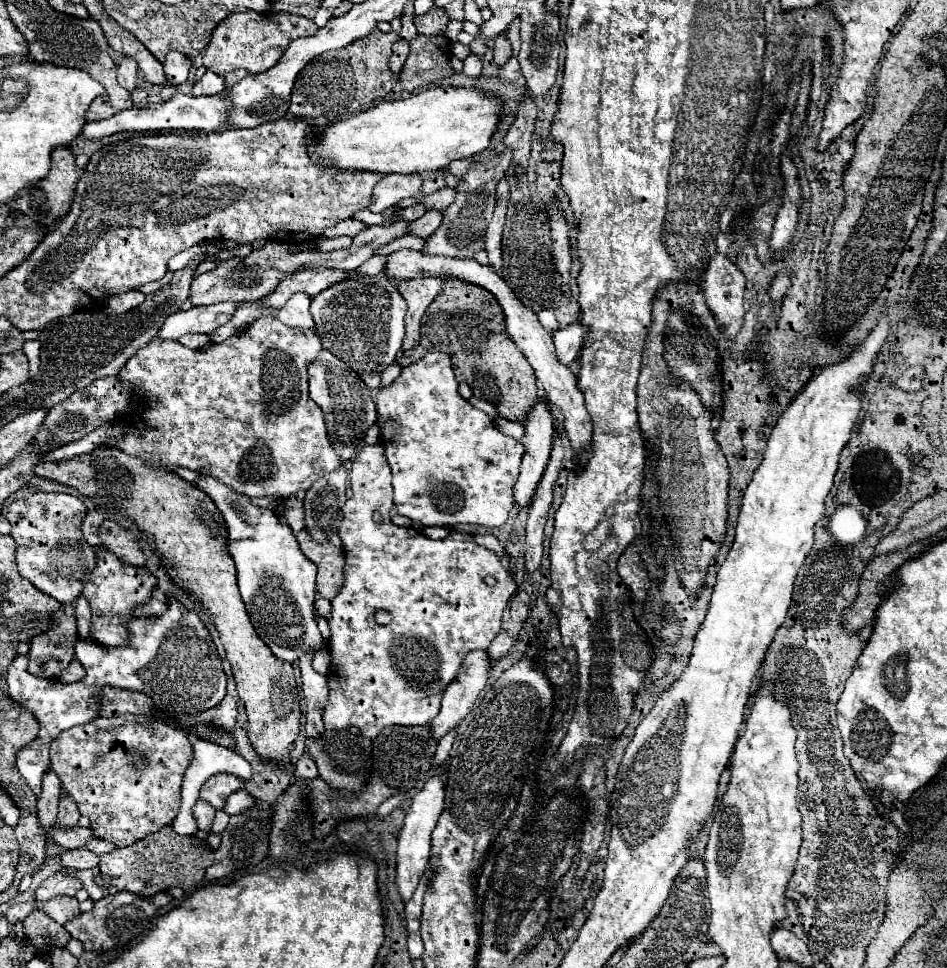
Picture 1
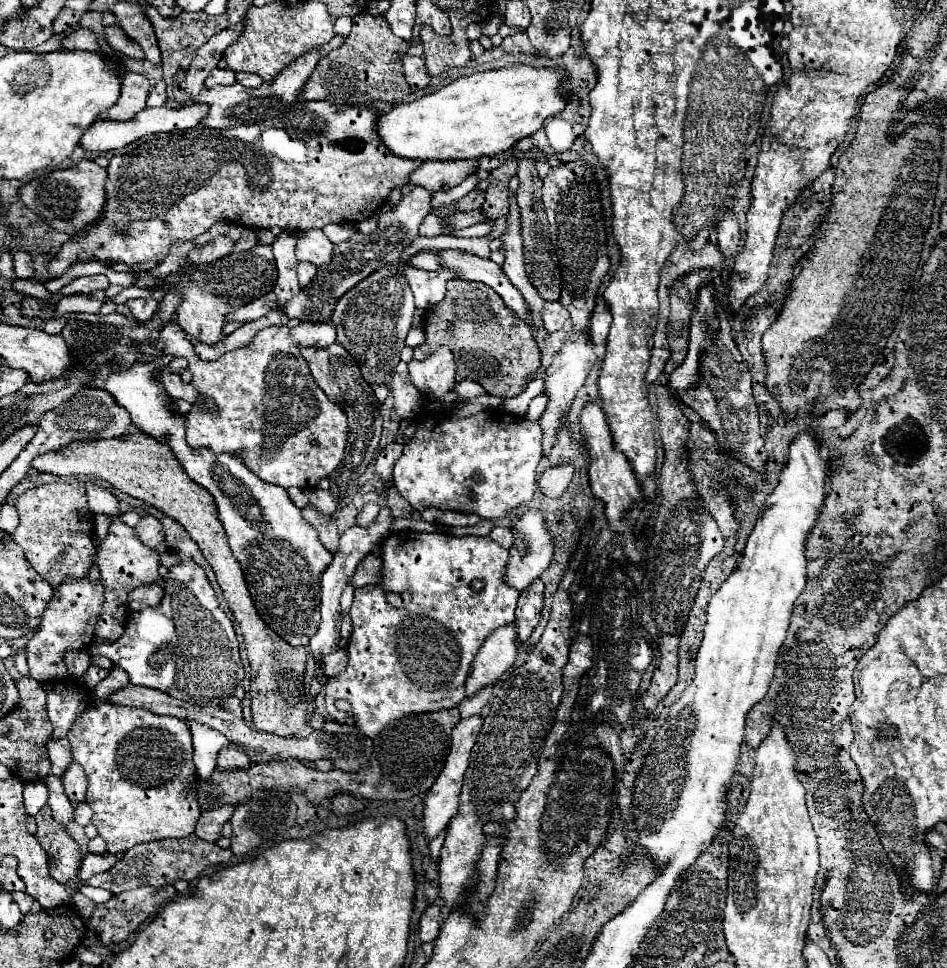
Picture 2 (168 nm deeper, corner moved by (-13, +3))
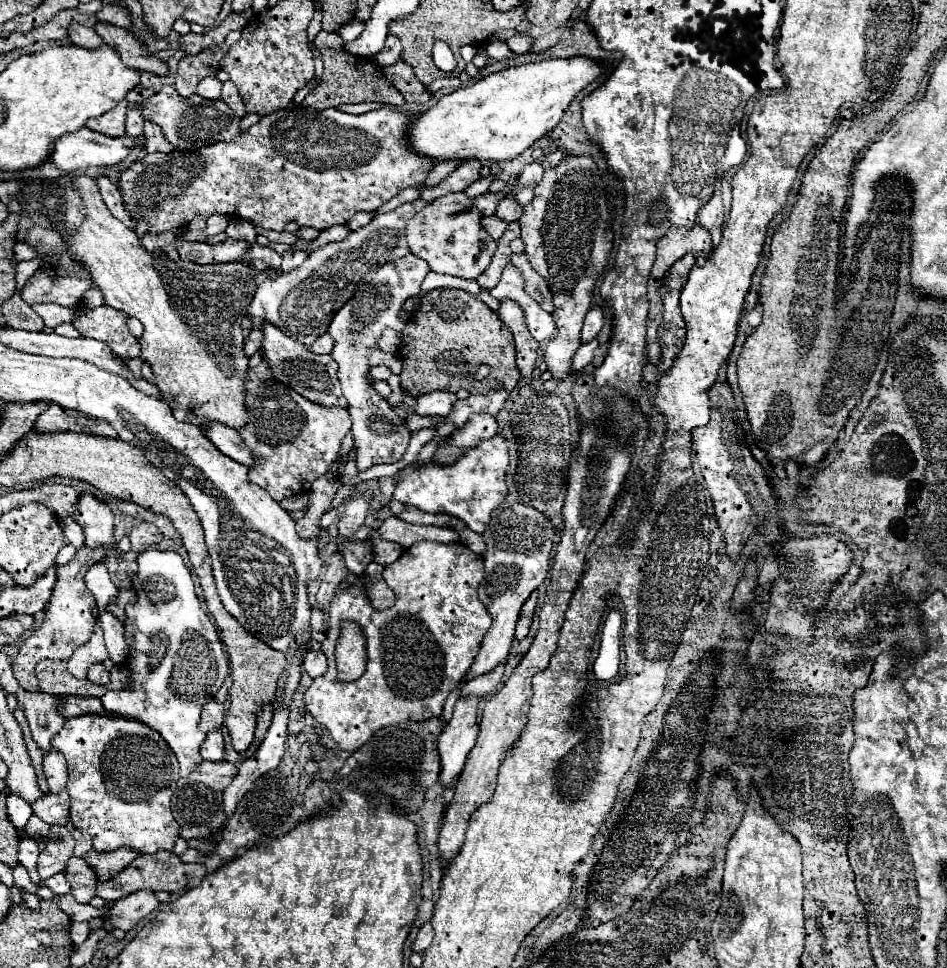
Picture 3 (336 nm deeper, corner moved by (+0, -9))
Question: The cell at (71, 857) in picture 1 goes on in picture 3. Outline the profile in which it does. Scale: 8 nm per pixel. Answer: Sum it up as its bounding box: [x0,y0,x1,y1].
[73,829,93,857]

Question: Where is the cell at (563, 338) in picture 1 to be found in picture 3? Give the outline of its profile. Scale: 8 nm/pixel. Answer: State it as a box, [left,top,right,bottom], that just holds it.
[581,305,603,343]

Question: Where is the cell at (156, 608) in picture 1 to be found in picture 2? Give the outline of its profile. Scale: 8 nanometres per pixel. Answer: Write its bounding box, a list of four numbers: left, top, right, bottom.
[130,583,164,611]

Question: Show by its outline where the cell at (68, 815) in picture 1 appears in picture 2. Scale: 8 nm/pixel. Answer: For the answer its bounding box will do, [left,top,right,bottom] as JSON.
[62,763,88,805]

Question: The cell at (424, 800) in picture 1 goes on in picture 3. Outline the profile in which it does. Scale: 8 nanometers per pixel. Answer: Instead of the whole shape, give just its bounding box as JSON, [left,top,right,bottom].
[439,697,481,787]

